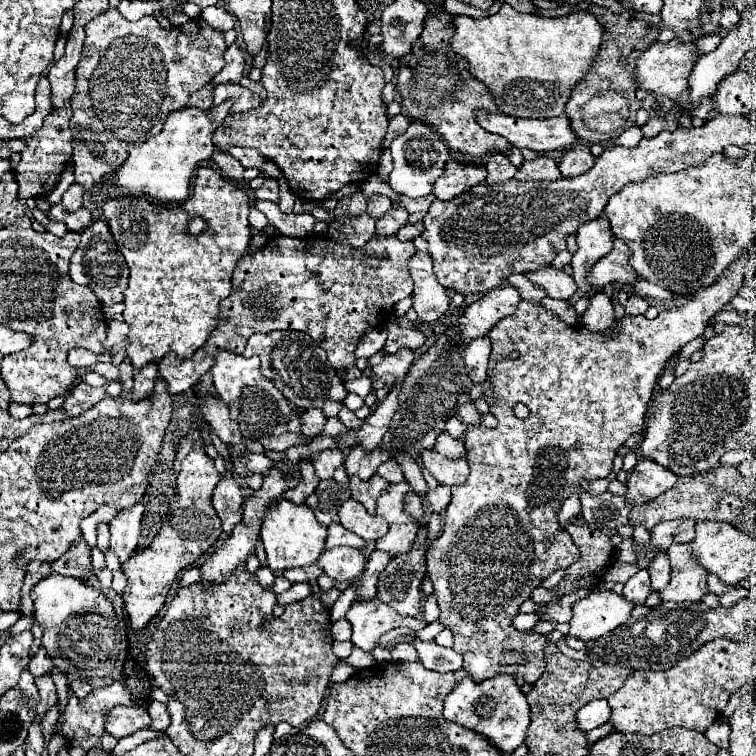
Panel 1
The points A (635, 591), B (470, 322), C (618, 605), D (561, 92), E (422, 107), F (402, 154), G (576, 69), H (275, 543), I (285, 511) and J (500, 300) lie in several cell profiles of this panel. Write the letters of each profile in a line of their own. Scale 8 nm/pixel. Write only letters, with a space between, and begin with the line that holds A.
A
B J
C
D G
E
F
H I

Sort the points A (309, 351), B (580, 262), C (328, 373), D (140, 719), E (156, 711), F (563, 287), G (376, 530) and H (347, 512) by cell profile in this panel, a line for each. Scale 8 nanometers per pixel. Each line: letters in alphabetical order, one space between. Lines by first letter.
A C
B
D
E
F
G H

